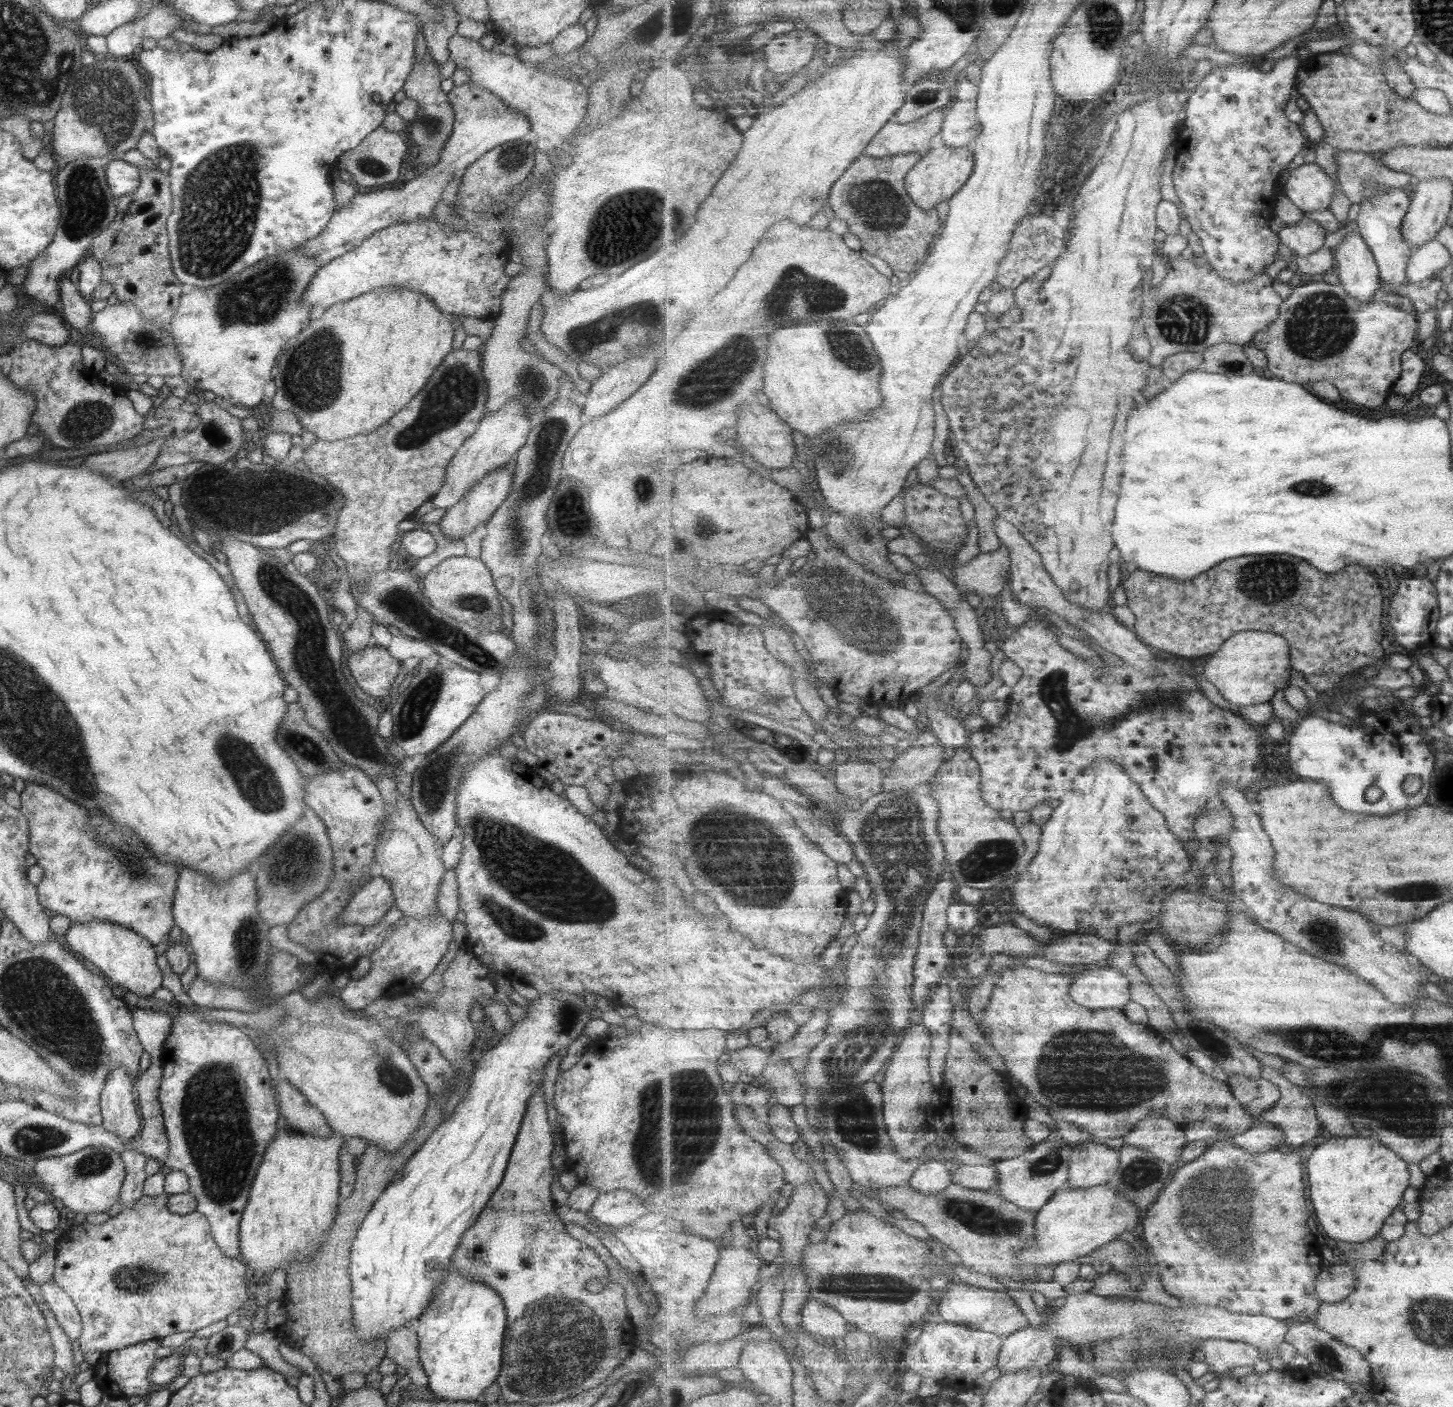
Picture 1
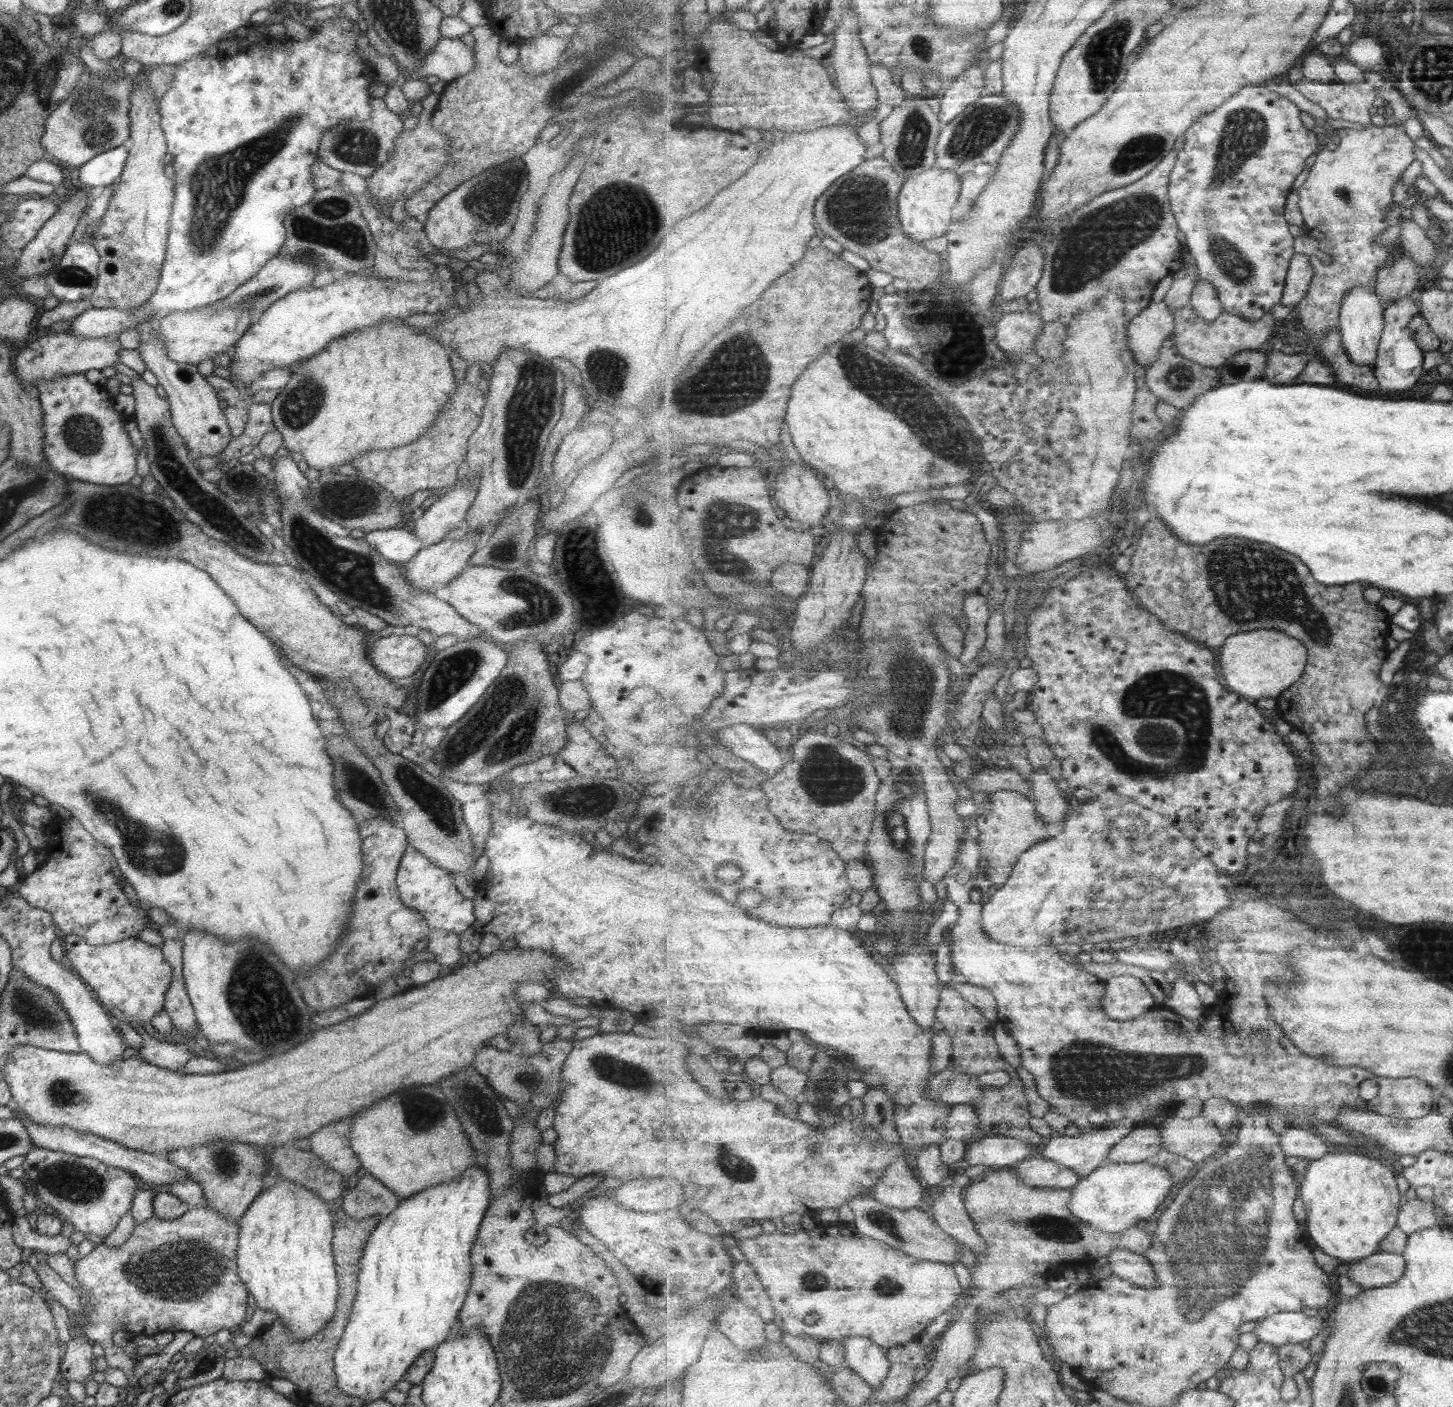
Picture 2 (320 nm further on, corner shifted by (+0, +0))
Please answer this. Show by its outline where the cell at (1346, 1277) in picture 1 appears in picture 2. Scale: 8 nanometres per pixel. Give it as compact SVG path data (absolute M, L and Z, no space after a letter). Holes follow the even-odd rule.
M1375 1253L1348 1265L1347 1276L1364 1290L1373 1290L1400 1281L1407 1270L1407 1259L1397 1253Z

